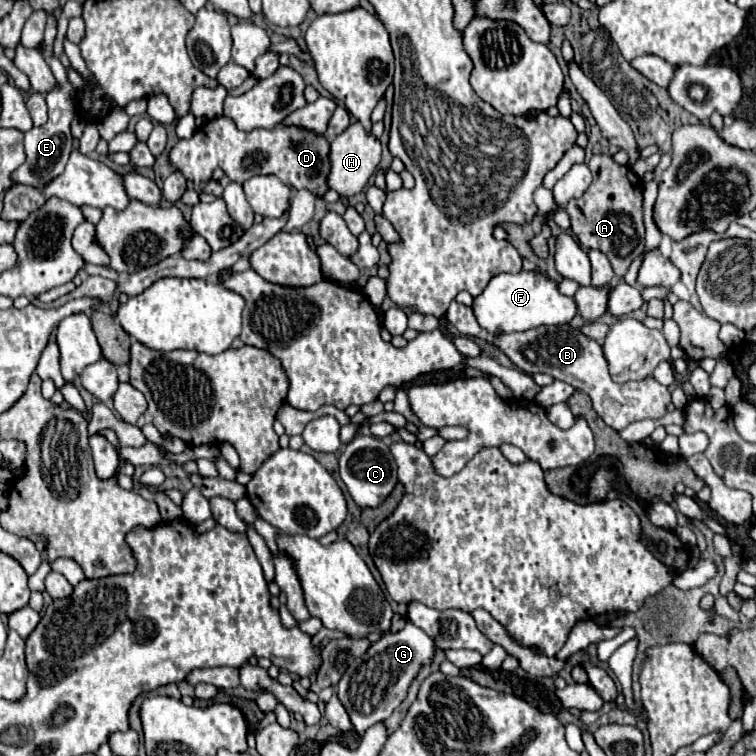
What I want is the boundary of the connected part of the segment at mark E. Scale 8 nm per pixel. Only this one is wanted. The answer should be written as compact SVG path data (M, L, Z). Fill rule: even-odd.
M48 15L48 25L46 25L46 51L44 51L44 59L48 61L52 73L56 75L56 81L60 83L60 87L56 91L50 91L46 95L46 103L48 103L48 123L42 127L32 127L30 131L24 133L24 151L26 151L26 163L16 171L16 183L22 185L32 185L36 189L44 187L44 183L48 183L48 179L54 179L56 175L60 175L64 171L64 165L68 161L68 155L72 151L72 135L70 135L70 121L76 115L74 109L74 99L76 93L70 85L70 81L66 79L66 69L62 67L62 63L52 55L52 43L56 39L56 19L52 15Z

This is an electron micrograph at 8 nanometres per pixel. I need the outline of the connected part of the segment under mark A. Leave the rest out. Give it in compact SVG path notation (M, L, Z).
M594 155L588 161L594 175L588 191L580 199L568 201L564 207L570 215L572 233L584 249L602 251L616 277L624 277L630 263L644 251L644 223L642 223L642 181L636 173L612 161L608 155Z

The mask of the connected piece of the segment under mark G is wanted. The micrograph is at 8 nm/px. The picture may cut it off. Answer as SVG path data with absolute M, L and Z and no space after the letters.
M406 623L400 631L382 633L378 641L374 641L368 651L354 659L340 683L336 685L336 693L344 709L348 711L354 729L362 735L368 727L378 721L384 721L392 715L392 711L406 699L412 681L418 677L422 667L430 665L436 653L436 643L414 623Z

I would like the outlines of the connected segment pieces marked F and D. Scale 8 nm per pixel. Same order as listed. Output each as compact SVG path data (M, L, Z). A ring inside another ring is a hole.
M520 271L516 275L494 275L484 287L484 291L478 297L474 297L472 309L478 319L478 325L492 335L528 331L540 325L564 325L576 315L574 299L560 295L552 279L548 279L546 275L538 275L534 271Z
M216 117L198 127L190 139L180 139L170 149L168 161L192 183L210 181L214 169L220 167L230 181L236 183L244 183L244 179L256 175L276 175L288 187L310 189L320 197L328 189L324 183L324 175L328 175L328 147L330 143L326 137L298 127L284 127L280 123L274 129L254 129L242 133L228 117Z

